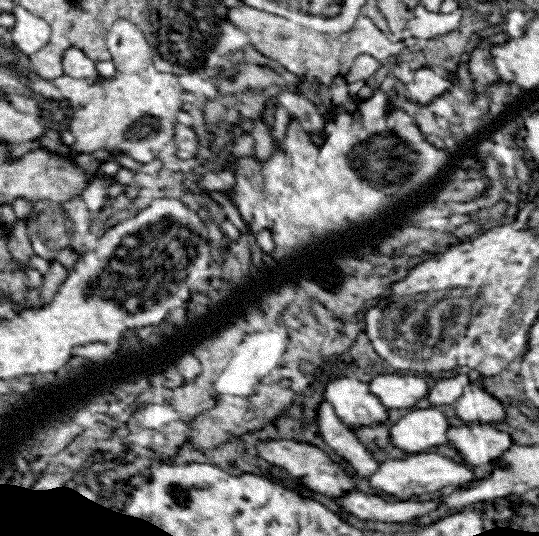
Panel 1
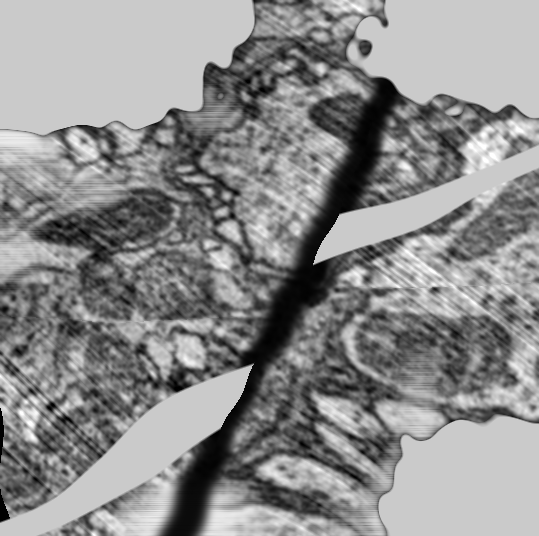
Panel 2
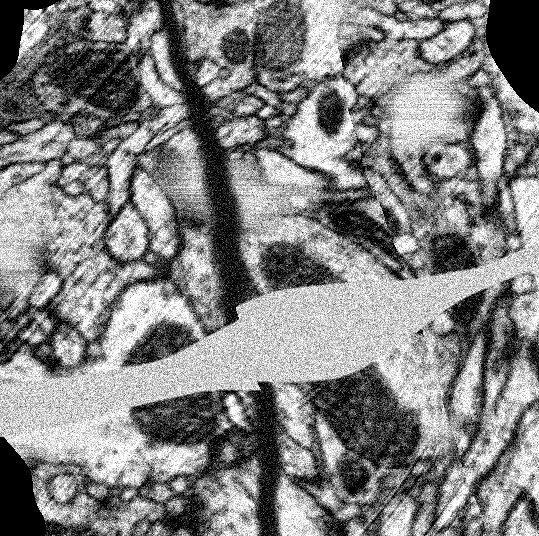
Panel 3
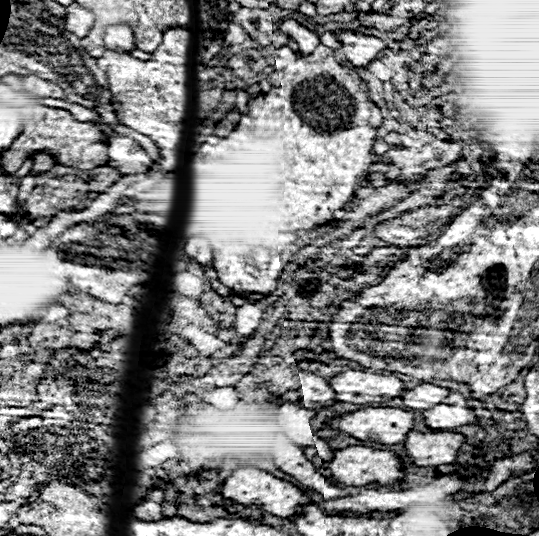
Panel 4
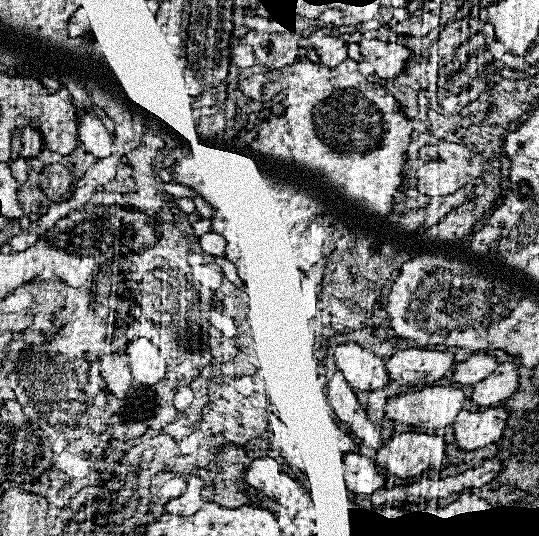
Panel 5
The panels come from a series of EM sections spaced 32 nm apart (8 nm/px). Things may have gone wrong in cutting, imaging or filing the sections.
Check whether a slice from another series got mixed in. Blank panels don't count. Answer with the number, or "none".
3

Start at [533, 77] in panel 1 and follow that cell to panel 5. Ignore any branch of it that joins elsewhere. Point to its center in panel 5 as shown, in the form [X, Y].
[517, 22]

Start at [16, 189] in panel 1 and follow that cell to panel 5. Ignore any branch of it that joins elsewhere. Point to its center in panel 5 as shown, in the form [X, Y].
[22, 103]

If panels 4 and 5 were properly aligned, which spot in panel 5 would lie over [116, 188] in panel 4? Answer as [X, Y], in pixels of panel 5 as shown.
[91, 176]

